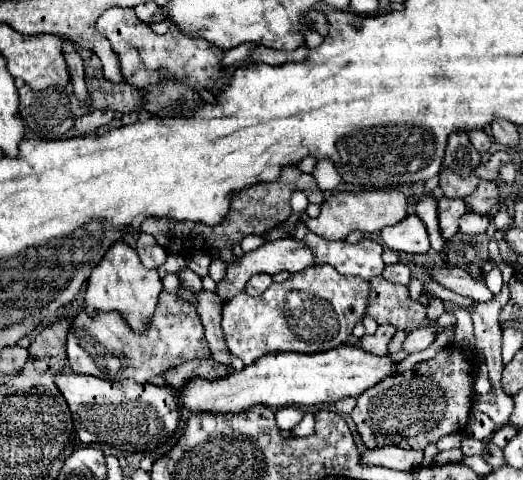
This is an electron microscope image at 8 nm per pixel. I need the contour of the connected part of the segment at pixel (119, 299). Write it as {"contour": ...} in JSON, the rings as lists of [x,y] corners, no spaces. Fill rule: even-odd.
{"contour":[[[121,239],[121,241],[115,241],[107,249],[107,253],[99,261],[99,265],[93,269],[87,291],[85,291],[85,307],[91,313],[93,311],[119,311],[119,313],[123,313],[123,317],[129,321],[129,325],[135,331],[143,331],[147,327],[147,319],[151,319],[151,315],[155,311],[161,289],[163,289],[163,285],[161,285],[157,271],[143,267],[135,249],[129,247]]]}

